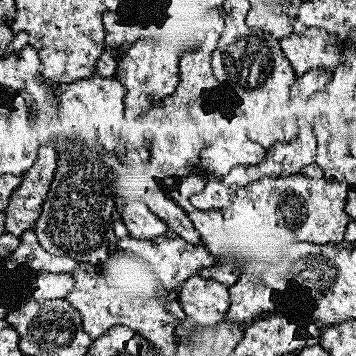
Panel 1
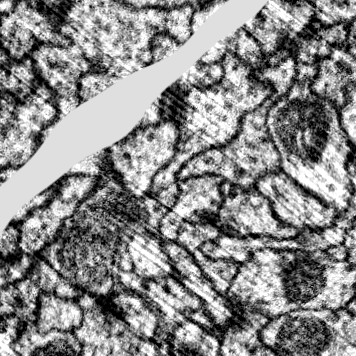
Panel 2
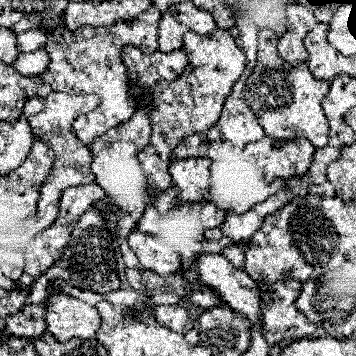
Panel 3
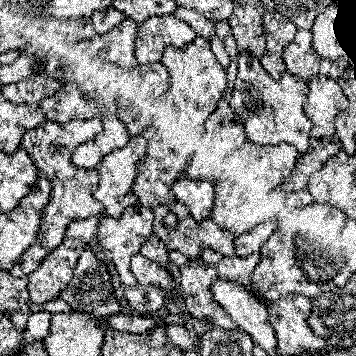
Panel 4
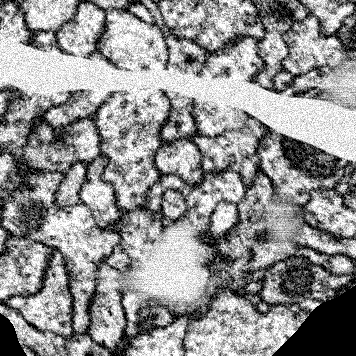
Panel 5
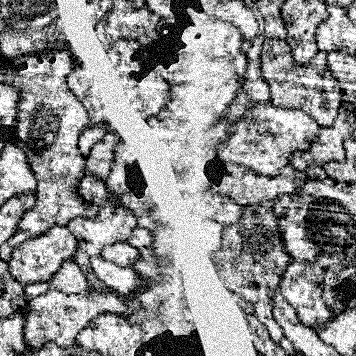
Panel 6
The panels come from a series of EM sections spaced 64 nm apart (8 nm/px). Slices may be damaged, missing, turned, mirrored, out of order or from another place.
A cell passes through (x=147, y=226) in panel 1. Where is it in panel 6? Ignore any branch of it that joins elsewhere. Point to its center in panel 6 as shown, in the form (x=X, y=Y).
(x=122, y=255)

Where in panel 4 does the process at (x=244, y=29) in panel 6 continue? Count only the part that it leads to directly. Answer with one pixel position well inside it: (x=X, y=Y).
(x=202, y=26)

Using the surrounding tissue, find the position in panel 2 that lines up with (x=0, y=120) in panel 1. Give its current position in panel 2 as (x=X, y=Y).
(x=31, y=106)

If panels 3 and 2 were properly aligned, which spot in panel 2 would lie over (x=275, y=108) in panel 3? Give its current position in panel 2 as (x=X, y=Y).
(x=298, y=147)

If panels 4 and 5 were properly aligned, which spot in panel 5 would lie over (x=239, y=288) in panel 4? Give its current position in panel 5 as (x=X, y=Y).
(x=266, y=221)

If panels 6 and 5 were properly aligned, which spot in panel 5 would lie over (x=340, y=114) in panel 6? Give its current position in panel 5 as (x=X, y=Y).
(x=262, y=16)

